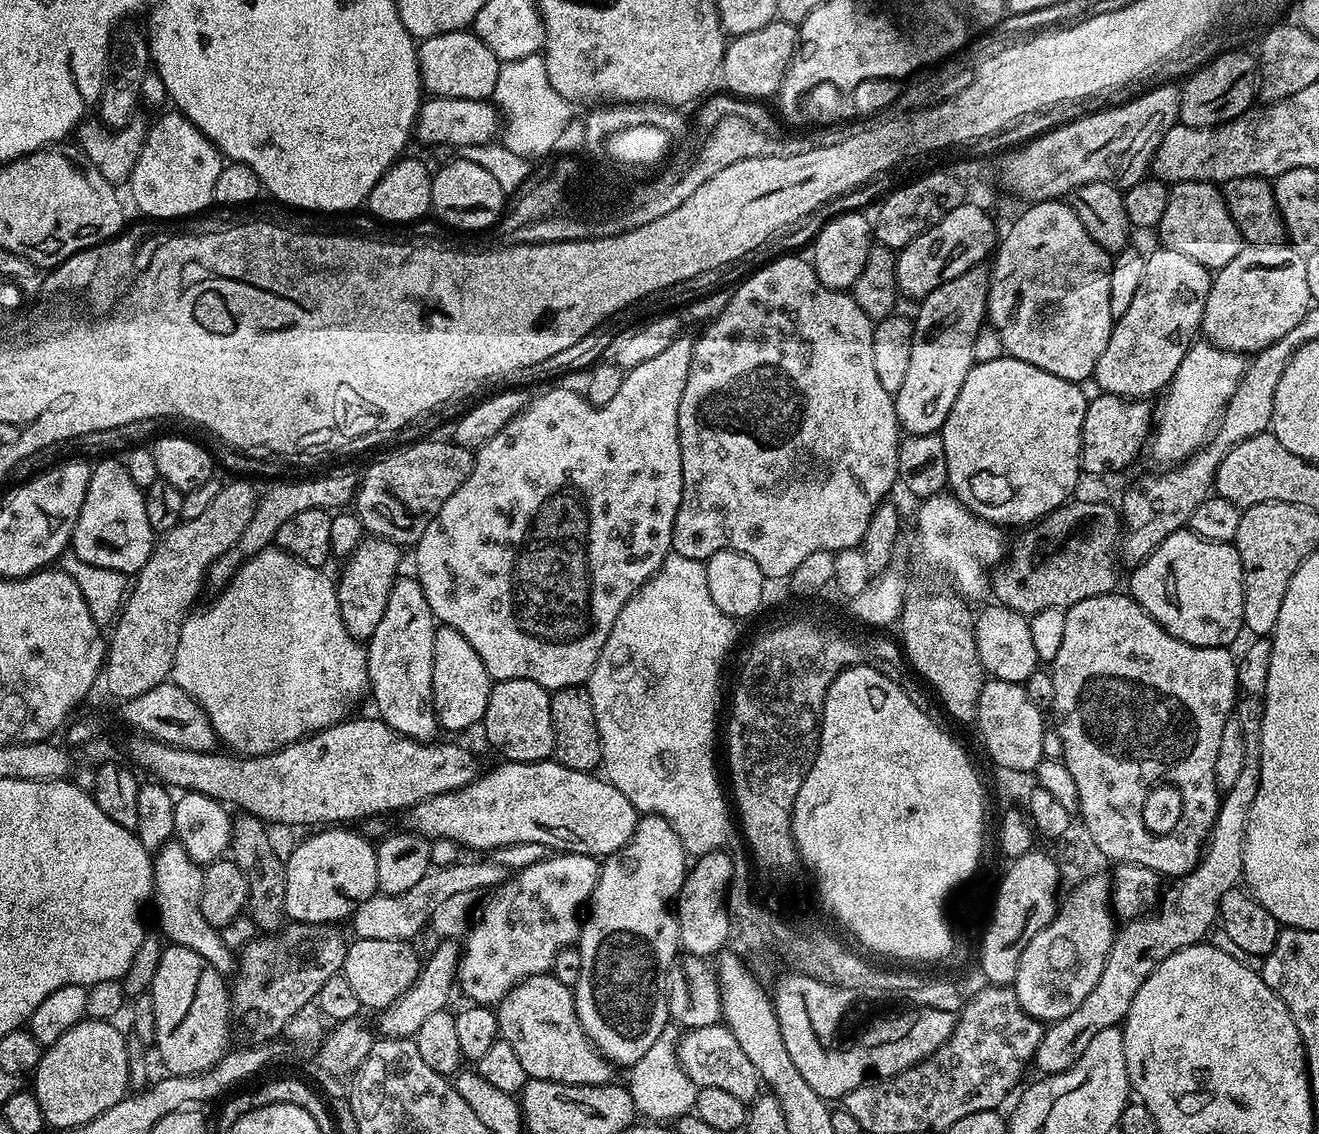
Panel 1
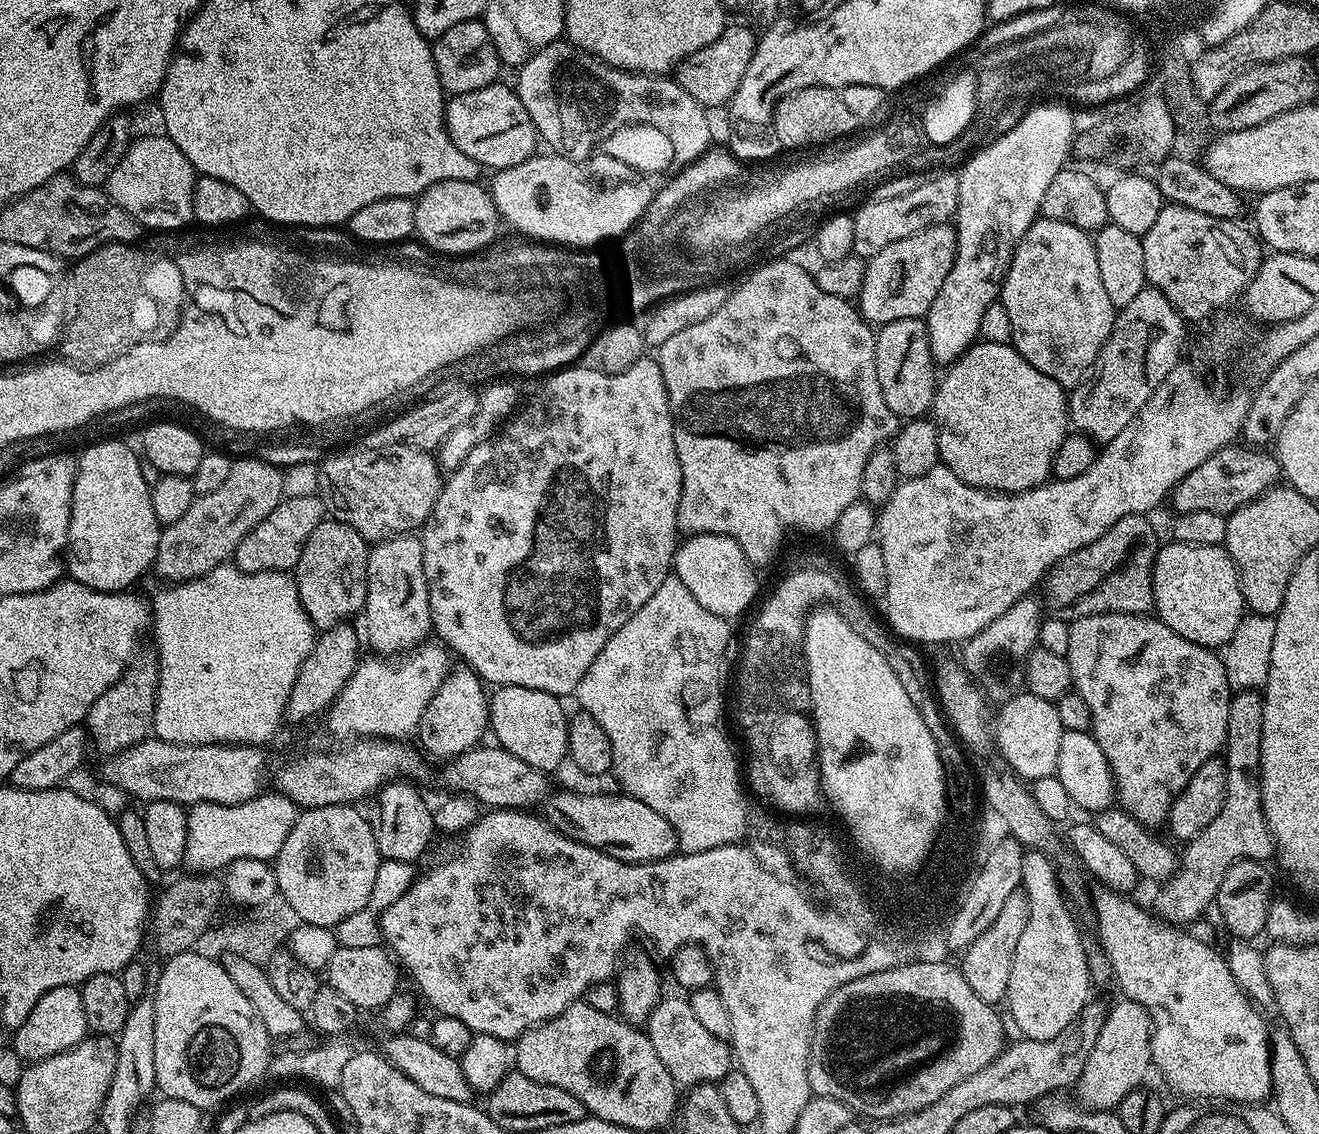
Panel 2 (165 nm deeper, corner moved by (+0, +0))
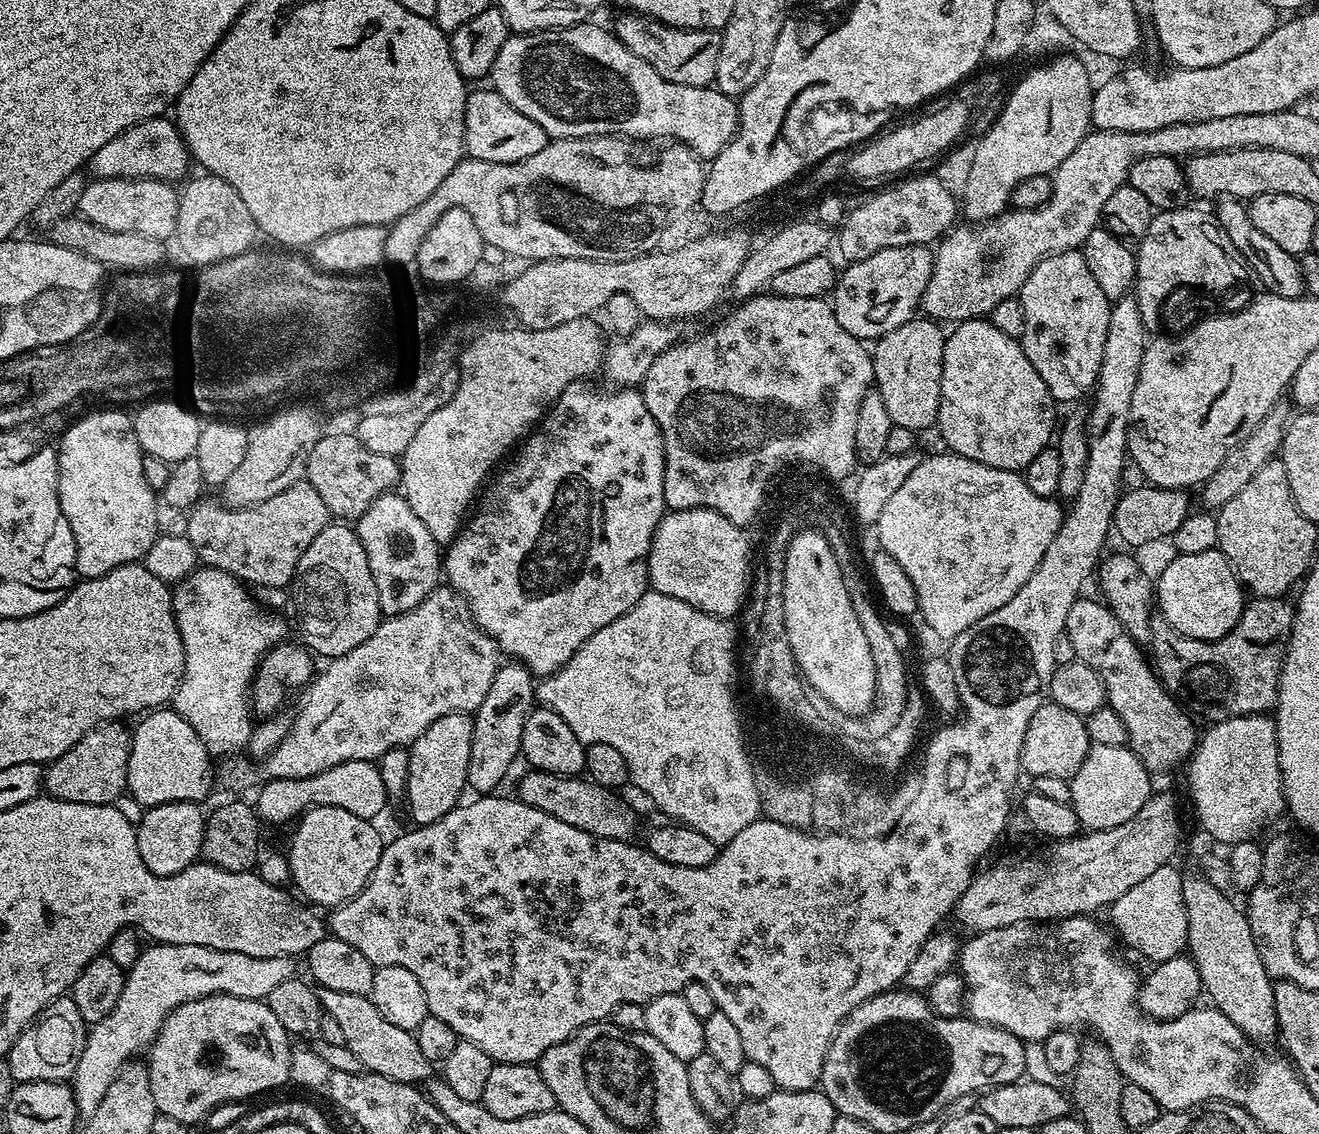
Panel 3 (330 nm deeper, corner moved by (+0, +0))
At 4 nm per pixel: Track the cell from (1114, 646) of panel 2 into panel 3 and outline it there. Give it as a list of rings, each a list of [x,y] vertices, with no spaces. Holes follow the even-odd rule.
[[[1081,598],[1070,606],[1070,614],[1066,614],[1064,623],[1065,633],[1074,646],[1076,659],[1089,664],[1102,678],[1106,704],[1118,714],[1126,728],[1127,747],[1150,773],[1166,774],[1166,766],[1174,770],[1174,762],[1183,765],[1195,751],[1198,743],[1197,721],[1165,688],[1146,656],[1144,661],[1140,653],[1141,645],[1126,631],[1122,622],[1118,622],[1108,605],[1096,600]]]

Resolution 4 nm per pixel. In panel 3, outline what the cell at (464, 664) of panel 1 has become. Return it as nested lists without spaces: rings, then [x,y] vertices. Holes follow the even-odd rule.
[[[467,712],[446,714],[411,744],[406,805],[413,825],[433,824],[461,803],[460,791],[465,791],[467,785],[472,722],[473,717]]]

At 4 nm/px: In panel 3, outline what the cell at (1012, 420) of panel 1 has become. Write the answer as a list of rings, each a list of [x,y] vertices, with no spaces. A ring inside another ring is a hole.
[[[991,319],[962,320],[953,328],[956,329],[947,333],[944,342],[940,405],[935,423],[948,447],[945,449],[949,453],[994,466],[998,470],[1023,473],[1024,468],[1030,466],[1030,461],[1053,443],[1058,428],[1057,401],[1052,399],[1038,370],[1030,366],[1030,358],[1026,358],[1023,343],[1002,334],[1002,330],[998,330]]]

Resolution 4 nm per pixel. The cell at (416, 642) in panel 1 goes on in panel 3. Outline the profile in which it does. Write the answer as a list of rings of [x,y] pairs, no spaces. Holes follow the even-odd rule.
[[[385,494],[379,496],[370,506],[370,510],[366,510],[366,514],[362,514],[359,520],[355,521],[354,529],[366,552],[366,558],[369,559],[370,574],[373,575],[374,583],[378,588],[378,602],[381,613],[385,617],[401,616],[414,610],[441,583],[441,545],[437,544],[430,534],[430,530],[426,530],[426,526],[422,526],[418,514],[414,514],[414,510],[410,510],[403,495]]]

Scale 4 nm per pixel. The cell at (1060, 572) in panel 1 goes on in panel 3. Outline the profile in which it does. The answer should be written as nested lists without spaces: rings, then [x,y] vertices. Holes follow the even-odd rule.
[[[1284,598],[1253,599],[1236,625],[1217,640],[1195,640],[1178,634],[1164,616],[1153,615],[1148,627],[1151,659],[1165,688],[1193,717],[1208,720],[1204,722],[1271,713],[1276,706],[1280,671],[1292,633],[1294,608],[1286,601]]]

